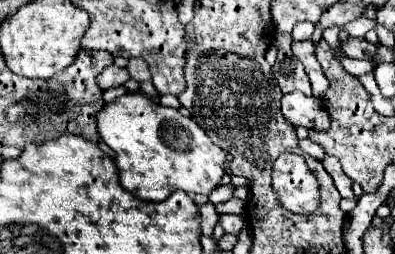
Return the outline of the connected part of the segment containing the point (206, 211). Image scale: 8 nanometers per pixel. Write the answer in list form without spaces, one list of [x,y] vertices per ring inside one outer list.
[[[204,203],[198,207],[200,209],[200,217],[202,217],[202,233],[206,237],[212,237],[212,231],[214,231],[214,225],[218,223],[218,217],[220,213],[216,211],[216,205],[214,203]]]

